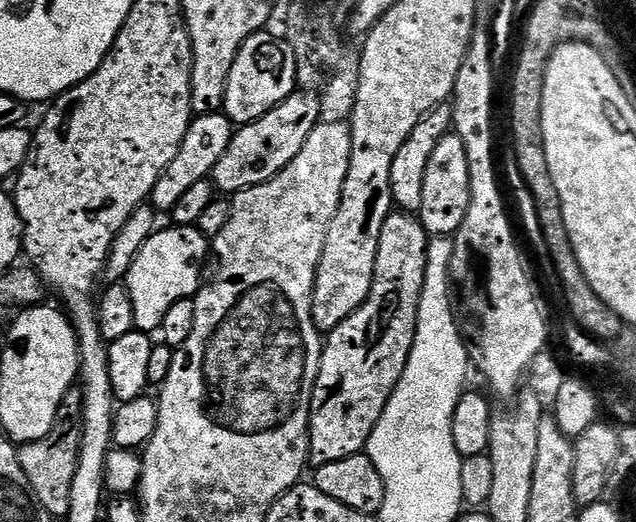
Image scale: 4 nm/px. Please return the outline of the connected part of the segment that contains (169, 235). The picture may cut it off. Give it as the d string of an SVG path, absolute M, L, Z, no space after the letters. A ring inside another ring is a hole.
M179 226L161 227L148 239L146 246L138 250L134 266L122 283L130 290L130 303L134 306L135 331L155 333L162 326L170 306L179 300L195 297L202 287L200 267L210 256L209 237L200 233L199 227L182 228Z

